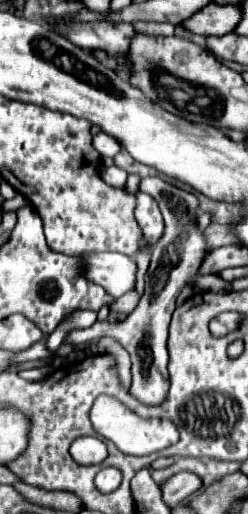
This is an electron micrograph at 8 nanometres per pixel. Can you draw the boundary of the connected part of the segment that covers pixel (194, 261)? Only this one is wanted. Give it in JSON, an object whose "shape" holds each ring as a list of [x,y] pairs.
{"shape":[[[157,176],[143,178],[139,184],[141,192],[151,194],[161,208],[163,220],[165,220],[165,234],[159,238],[159,242],[153,246],[151,252],[151,264],[145,274],[145,292],[139,302],[139,306],[129,314],[125,322],[119,324],[108,321],[96,321],[93,326],[87,329],[73,330],[67,338],[65,344],[85,344],[85,342],[96,342],[101,337],[112,336],[119,340],[119,344],[129,352],[131,356],[131,374],[133,374],[133,384],[131,392],[141,400],[151,406],[163,402],[167,396],[167,386],[169,386],[169,374],[167,374],[167,332],[169,332],[169,322],[171,314],[175,310],[175,302],[179,292],[185,288],[185,284],[193,284],[199,290],[215,290],[223,292],[229,290],[231,286],[211,274],[201,274],[199,268],[203,264],[203,258],[207,254],[207,240],[205,234],[199,230],[195,212],[199,208],[199,200],[195,194],[185,192]]]}

